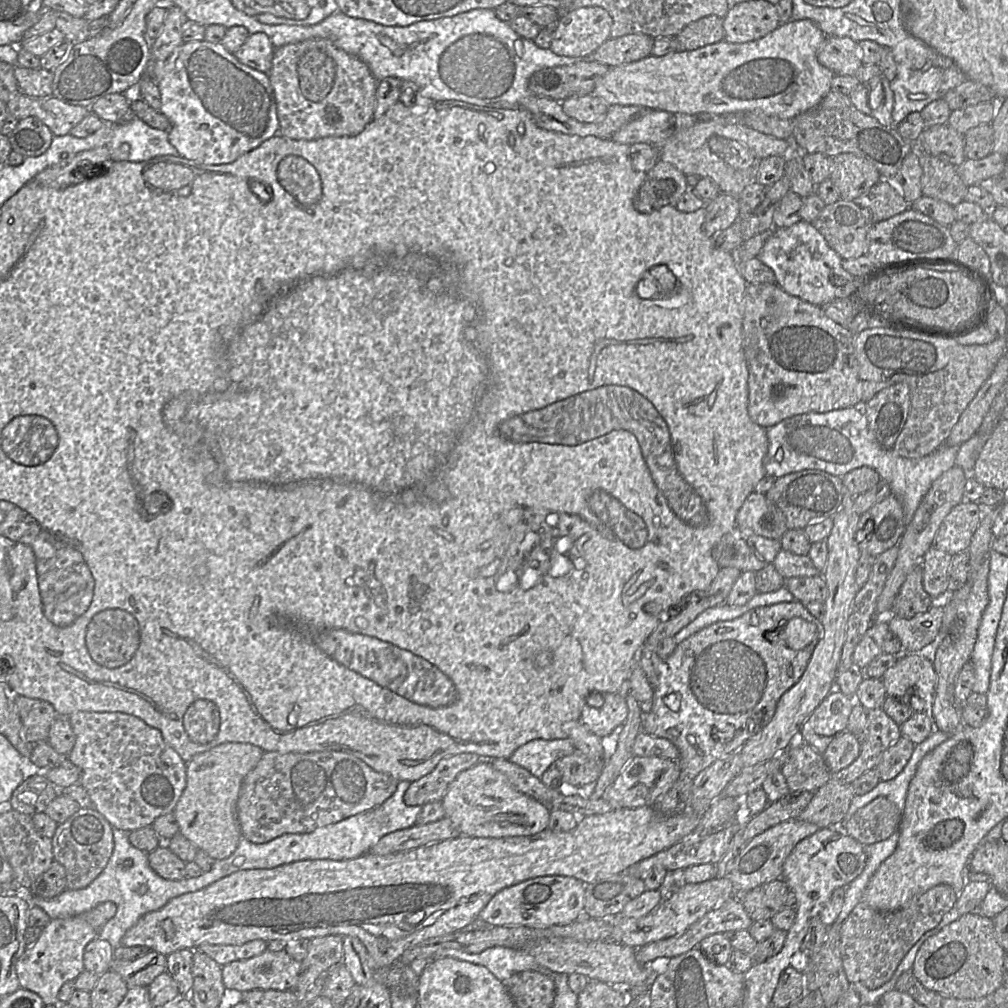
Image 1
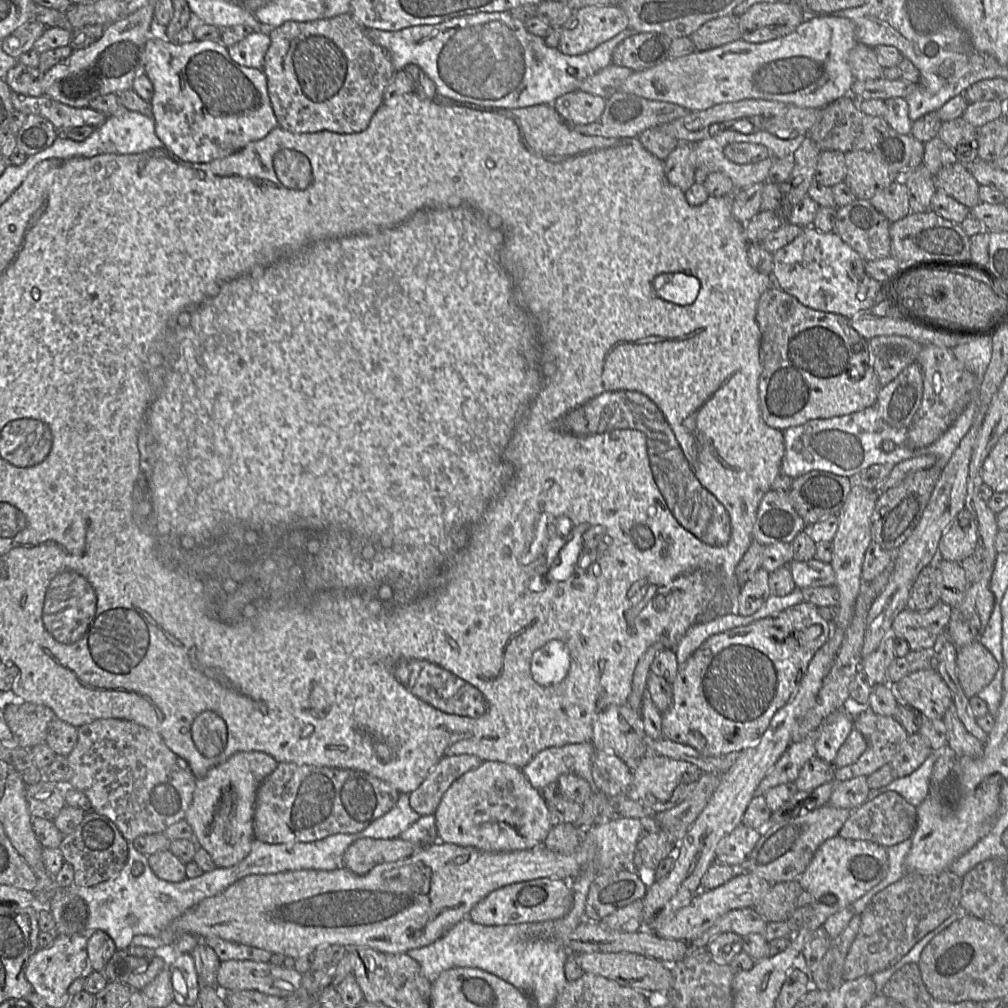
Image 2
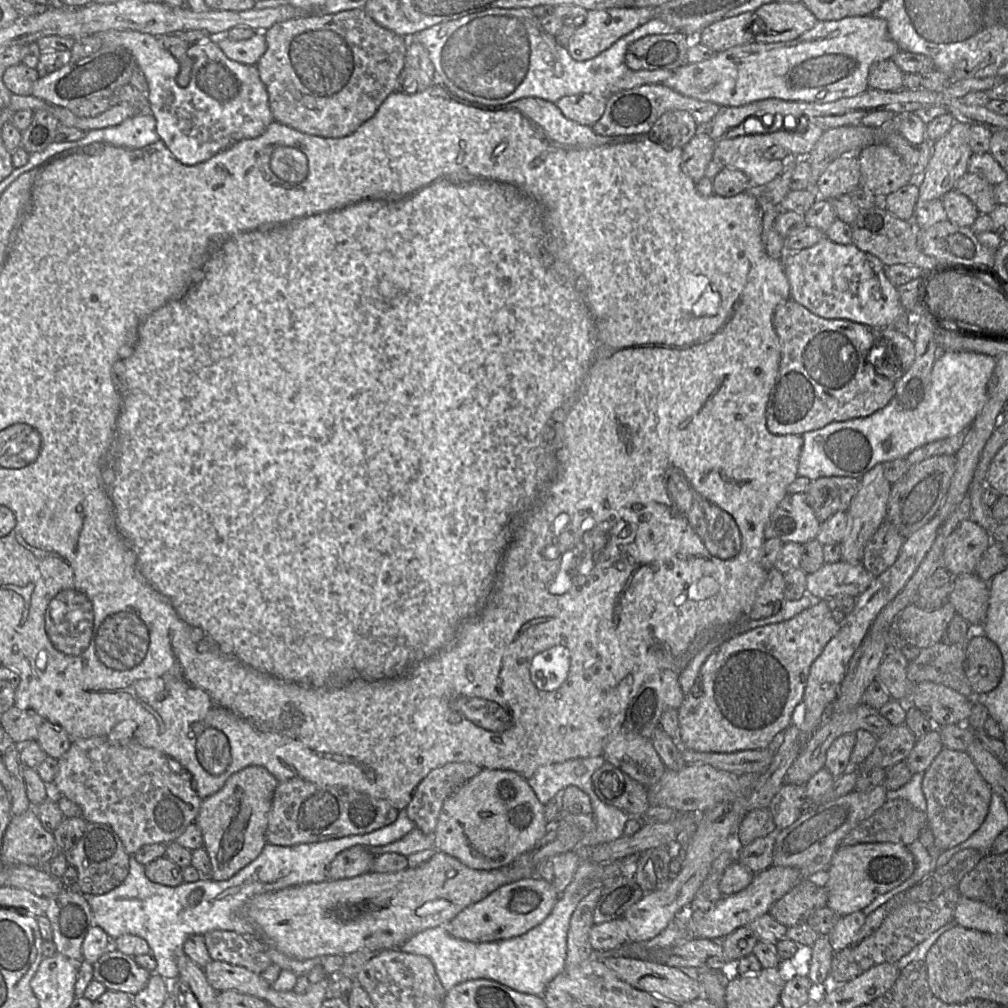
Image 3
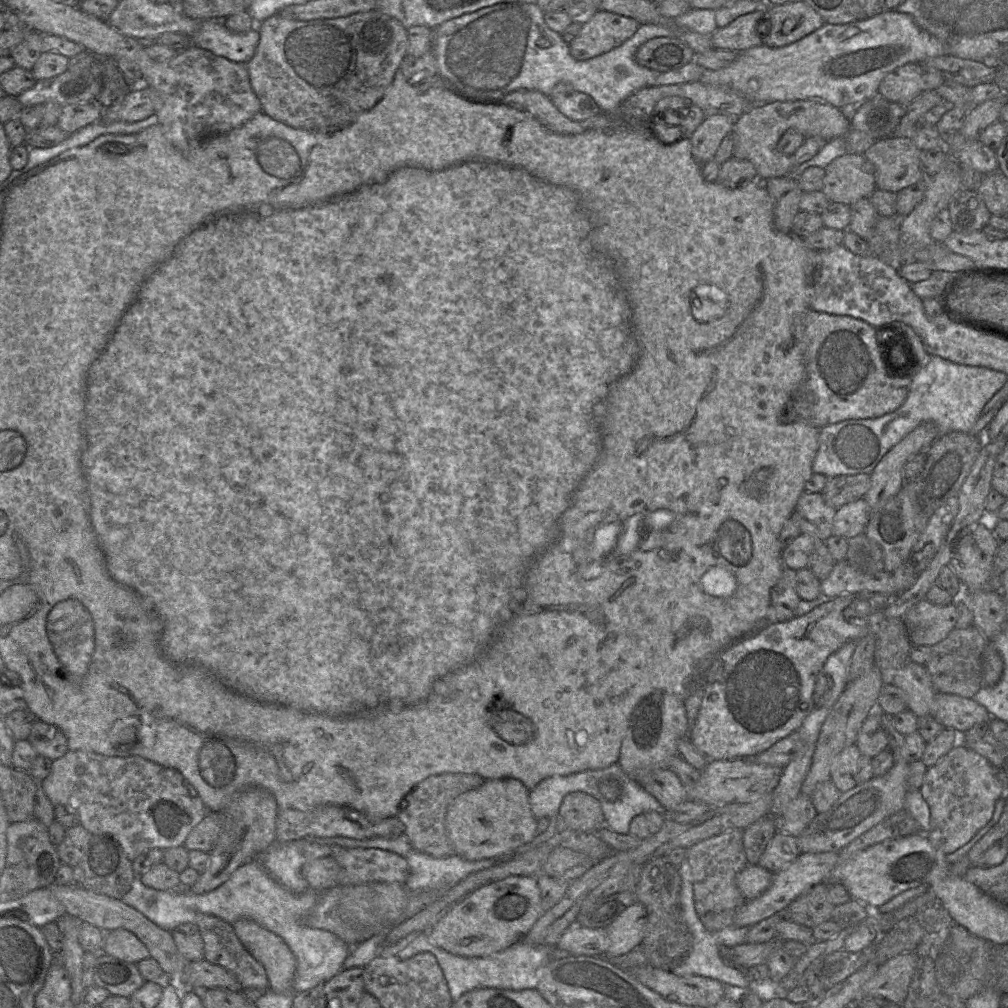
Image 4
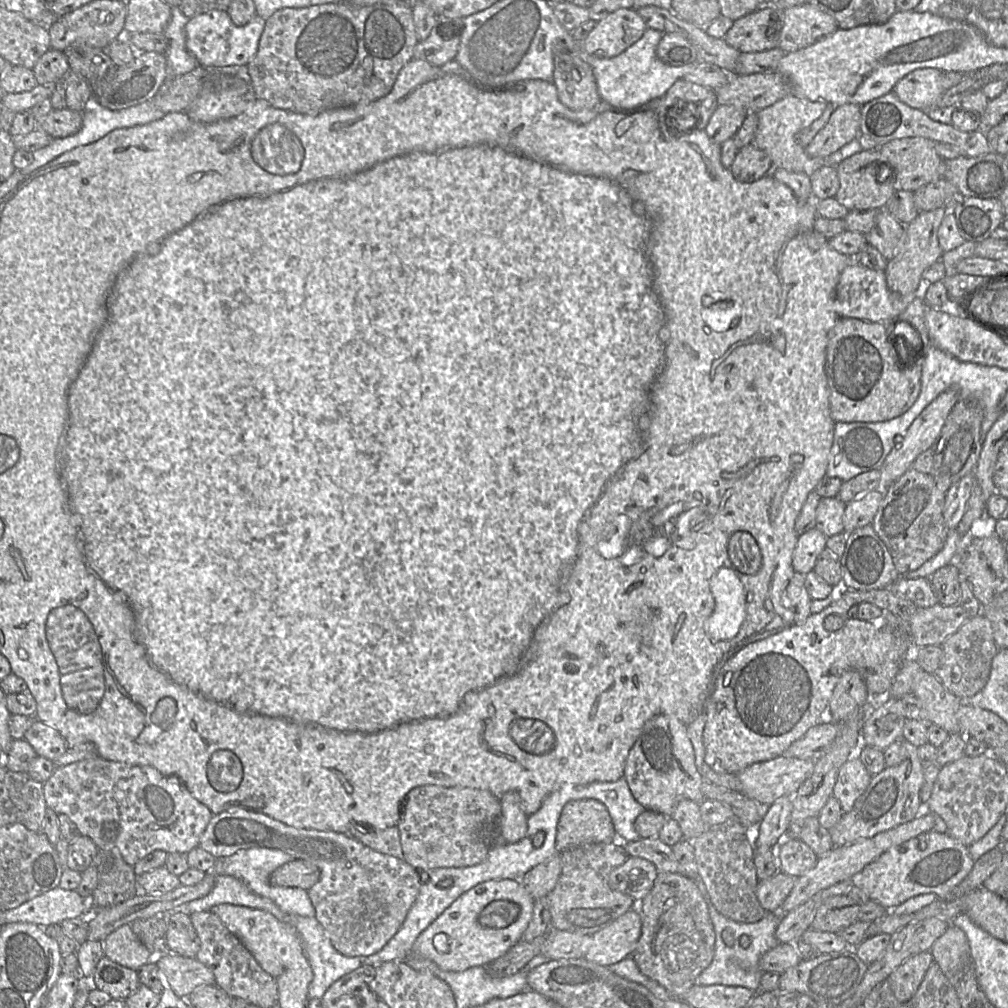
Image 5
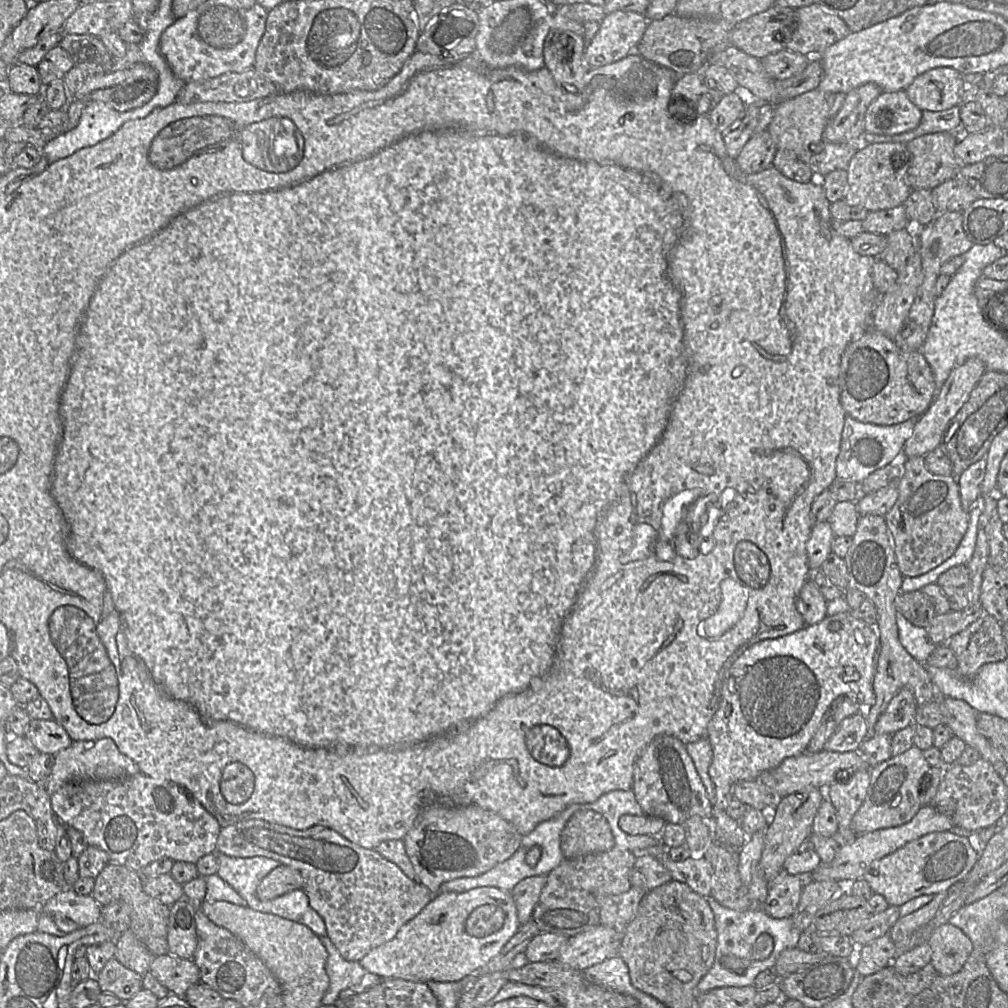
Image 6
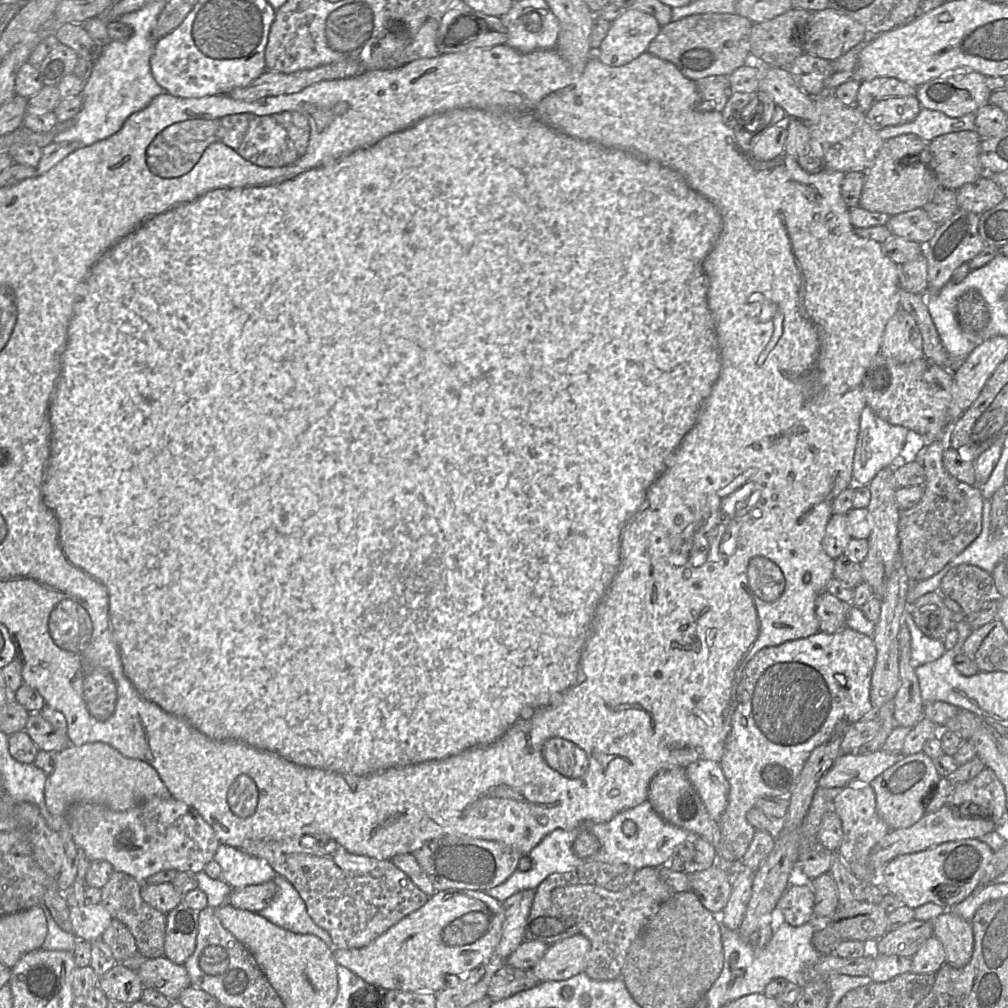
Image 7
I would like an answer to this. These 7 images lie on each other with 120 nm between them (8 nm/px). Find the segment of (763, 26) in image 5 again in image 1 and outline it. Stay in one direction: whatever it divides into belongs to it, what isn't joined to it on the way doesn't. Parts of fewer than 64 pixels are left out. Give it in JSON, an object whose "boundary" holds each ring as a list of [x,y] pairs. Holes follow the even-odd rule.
{"boundary":[[[715,15],[691,22],[678,34],[680,51],[695,50],[724,40],[723,18]]]}

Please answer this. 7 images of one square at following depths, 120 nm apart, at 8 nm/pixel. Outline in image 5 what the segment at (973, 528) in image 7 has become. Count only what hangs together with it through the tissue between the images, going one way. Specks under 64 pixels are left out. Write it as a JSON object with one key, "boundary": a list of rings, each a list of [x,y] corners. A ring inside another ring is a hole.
{"boundary":[[[909,468],[884,492],[884,498],[873,519],[872,526],[890,552],[900,576],[918,570],[942,550],[948,534],[943,518],[945,496],[946,493],[936,487],[934,478],[930,474],[918,472],[913,468]]]}

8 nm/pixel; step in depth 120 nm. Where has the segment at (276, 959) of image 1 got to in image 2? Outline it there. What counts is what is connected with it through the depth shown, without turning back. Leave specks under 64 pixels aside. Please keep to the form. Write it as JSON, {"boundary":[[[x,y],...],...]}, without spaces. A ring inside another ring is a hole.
{"boundary":[[[249,960],[221,961],[217,972],[217,987],[221,992],[257,990],[267,995],[287,999],[302,983],[302,974],[270,962]]]}

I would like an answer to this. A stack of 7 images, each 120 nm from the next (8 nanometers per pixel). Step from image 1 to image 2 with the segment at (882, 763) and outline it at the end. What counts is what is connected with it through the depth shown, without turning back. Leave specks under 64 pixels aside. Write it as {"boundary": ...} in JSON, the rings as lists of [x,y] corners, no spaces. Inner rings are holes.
{"boundary":[[[909,734],[889,765],[896,778],[911,774],[926,760],[933,750],[920,734]]]}

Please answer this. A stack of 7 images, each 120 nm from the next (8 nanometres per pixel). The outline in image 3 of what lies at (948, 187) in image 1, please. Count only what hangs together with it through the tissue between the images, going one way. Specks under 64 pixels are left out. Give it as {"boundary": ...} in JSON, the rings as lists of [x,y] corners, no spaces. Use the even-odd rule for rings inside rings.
{"boundary":[[[966,172],[956,182],[954,189],[966,195],[980,214],[989,214],[997,206],[994,185],[977,174]]]}

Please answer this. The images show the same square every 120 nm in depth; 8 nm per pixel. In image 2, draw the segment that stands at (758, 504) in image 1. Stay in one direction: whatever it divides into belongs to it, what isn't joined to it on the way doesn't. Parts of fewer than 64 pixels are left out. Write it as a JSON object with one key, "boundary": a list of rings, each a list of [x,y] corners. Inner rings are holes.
{"boundary":[[[770,490],[759,503],[752,536],[753,541],[764,546],[775,543],[791,543],[796,535],[805,529],[806,525],[792,506],[788,492]]]}

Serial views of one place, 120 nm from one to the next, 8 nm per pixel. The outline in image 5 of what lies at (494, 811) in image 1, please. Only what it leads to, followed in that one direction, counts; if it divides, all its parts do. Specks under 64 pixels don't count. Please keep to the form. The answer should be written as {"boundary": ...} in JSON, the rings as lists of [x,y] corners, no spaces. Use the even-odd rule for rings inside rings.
{"boundary":[[[508,791],[498,800],[501,805],[500,827],[504,843],[516,843],[526,837],[528,827],[528,816],[520,796],[515,791]]]}

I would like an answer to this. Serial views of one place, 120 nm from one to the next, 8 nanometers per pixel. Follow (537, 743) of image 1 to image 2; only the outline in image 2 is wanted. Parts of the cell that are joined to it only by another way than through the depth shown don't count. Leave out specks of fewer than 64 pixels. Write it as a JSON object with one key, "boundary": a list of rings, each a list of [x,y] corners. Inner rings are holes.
{"boundary":[[[591,742],[549,747],[540,751],[521,771],[539,791],[557,781],[562,774],[573,774],[585,779],[594,793],[597,792],[592,776],[594,752]]]}

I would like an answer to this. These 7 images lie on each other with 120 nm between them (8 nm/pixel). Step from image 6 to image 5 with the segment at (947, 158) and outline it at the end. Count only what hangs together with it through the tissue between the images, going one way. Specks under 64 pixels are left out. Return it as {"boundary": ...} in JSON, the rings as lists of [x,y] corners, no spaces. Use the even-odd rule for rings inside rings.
{"boundary":[[[922,137],[902,138],[877,148],[895,169],[895,191],[916,191],[943,175],[944,160],[935,150],[935,142]]]}

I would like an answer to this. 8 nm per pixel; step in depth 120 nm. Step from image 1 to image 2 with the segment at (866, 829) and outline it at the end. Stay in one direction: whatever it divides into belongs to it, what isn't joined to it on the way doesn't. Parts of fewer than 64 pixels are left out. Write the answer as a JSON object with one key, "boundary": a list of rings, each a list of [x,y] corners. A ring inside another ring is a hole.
{"boundary":[[[887,791],[851,810],[839,835],[845,839],[874,842],[886,848],[911,839],[916,823],[916,807],[908,803],[900,794]]]}

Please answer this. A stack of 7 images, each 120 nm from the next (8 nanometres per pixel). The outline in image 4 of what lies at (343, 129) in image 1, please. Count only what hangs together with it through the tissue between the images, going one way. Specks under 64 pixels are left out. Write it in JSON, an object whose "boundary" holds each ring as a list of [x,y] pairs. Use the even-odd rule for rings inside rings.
{"boundary":[[[378,9],[358,12],[338,18],[315,19],[309,21],[301,21],[286,17],[282,14],[275,14],[259,23],[257,28],[260,33],[259,43],[254,56],[246,63],[246,67],[249,72],[251,87],[260,100],[261,111],[286,125],[310,131],[327,133],[340,130],[352,124],[360,114],[373,108],[391,86],[402,60],[408,54],[407,29],[398,20]]]}

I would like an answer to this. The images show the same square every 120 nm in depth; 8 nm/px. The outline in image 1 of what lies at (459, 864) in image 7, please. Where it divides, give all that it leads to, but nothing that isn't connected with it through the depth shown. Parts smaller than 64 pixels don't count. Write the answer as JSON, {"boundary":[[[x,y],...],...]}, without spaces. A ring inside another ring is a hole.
{"boundary":[[[460,753],[442,759],[430,773],[410,784],[403,796],[405,804],[424,806],[431,802],[441,802],[457,775],[481,760],[482,758],[474,753]]]}

